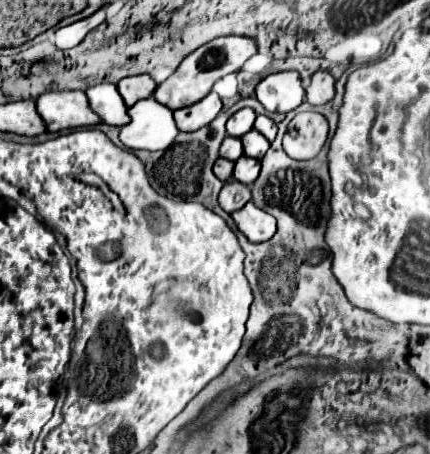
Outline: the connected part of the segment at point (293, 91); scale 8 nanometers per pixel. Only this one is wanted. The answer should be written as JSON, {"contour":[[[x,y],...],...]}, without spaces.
{"contour":[[[298,72],[270,74],[256,86],[256,98],[268,112],[290,112],[304,102],[304,94]]]}

